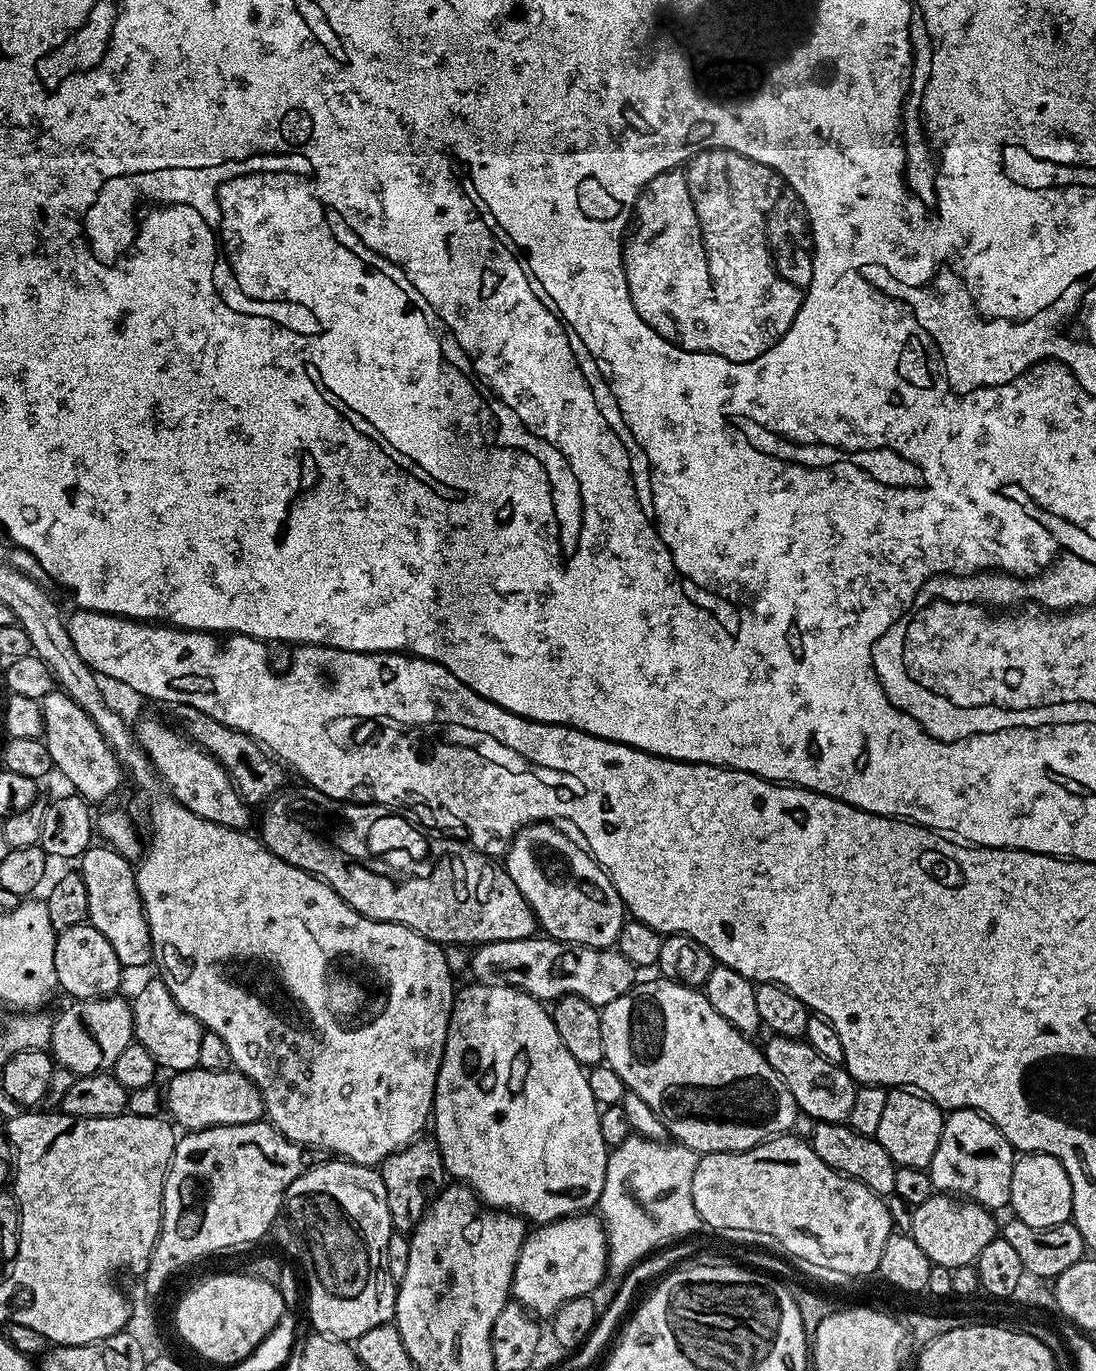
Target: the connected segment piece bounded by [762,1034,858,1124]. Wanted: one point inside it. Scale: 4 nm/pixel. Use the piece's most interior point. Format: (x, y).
(824, 1090)

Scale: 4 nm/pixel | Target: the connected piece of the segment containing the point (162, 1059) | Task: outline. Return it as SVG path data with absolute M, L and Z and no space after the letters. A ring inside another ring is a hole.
M163 979L148 980L136 992L136 997L131 997L132 1013L134 1014L134 1030L132 1031L135 1043L146 1046L146 1050L150 1050L150 1054L154 1054L157 1065L161 1069L169 1068L169 1073L185 1072L198 1065L198 1049L202 1043L202 1034L205 1029L201 1028L200 1023L190 1014L186 1014L186 1010L182 1010L182 1006L178 1006L178 1002L174 1002L174 994L170 994L170 990L164 985Z

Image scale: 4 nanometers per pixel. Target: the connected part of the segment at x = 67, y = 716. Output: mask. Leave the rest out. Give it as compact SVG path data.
M59 690L46 694L40 701L40 709L44 719L42 739L49 748L53 769L57 773L60 771L72 783L71 791L89 805L108 802L103 800L110 799L120 788L122 765L106 742L102 730L98 730L94 718L90 718L90 714L86 714L86 710L82 710L74 698Z

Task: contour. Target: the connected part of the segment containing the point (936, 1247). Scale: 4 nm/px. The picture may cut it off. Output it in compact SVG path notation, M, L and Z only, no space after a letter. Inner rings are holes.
M934 1194L930 1198L926 1198L926 1202L915 1205L911 1212L910 1234L914 1238L914 1242L918 1242L918 1246L922 1246L922 1254L926 1254L929 1262L941 1264L944 1268L954 1269L975 1262L978 1254L982 1254L984 1247L998 1236L998 1224L996 1228L996 1220L992 1217L995 1215L989 1209L955 1194Z

